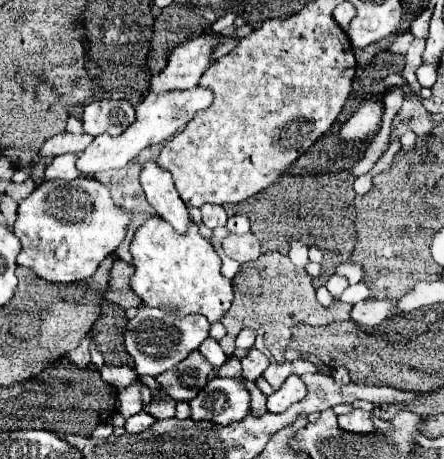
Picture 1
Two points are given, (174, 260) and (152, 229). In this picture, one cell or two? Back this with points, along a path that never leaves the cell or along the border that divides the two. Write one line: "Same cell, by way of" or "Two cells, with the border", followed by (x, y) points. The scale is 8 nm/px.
Same cell, by way of (147, 246)

